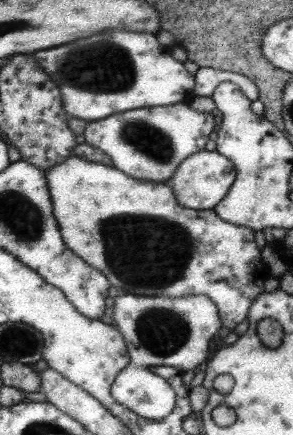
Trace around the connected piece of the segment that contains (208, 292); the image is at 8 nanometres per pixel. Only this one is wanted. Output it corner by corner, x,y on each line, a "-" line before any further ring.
76,155
50,167
44,175
68,251
104,273
112,279
112,287
124,293
206,295
220,309
224,329
232,331
262,295
262,283
272,277
260,261
262,255
248,227
222,221
214,211
184,209
166,183
138,181
112,165
84,161

